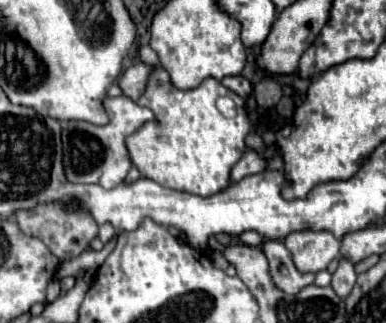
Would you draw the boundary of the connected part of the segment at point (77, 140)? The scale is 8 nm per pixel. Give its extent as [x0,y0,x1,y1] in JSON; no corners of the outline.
[63,96,155,188]

